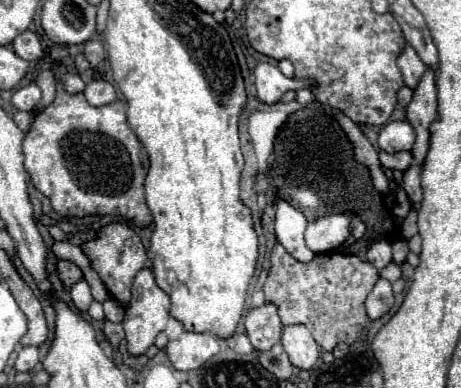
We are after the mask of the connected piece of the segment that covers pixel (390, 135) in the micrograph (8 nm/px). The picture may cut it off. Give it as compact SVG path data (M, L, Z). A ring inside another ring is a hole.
M388 122L380 130L378 146L388 154L410 150L412 144L414 144L414 130L408 122Z

